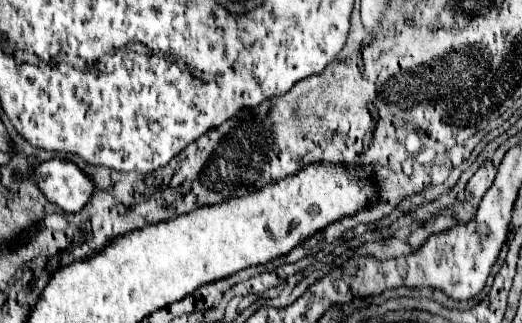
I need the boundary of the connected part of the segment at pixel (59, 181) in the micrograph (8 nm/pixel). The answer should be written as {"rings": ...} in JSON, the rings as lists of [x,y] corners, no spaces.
{"rings":[[[50,159],[36,167],[34,183],[64,213],[78,213],[92,197],[92,181],[70,161]]]}

